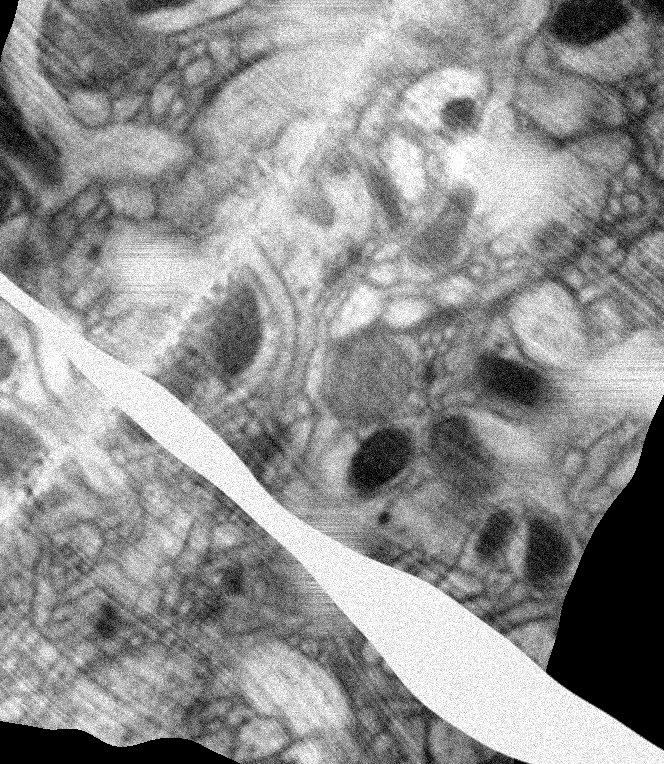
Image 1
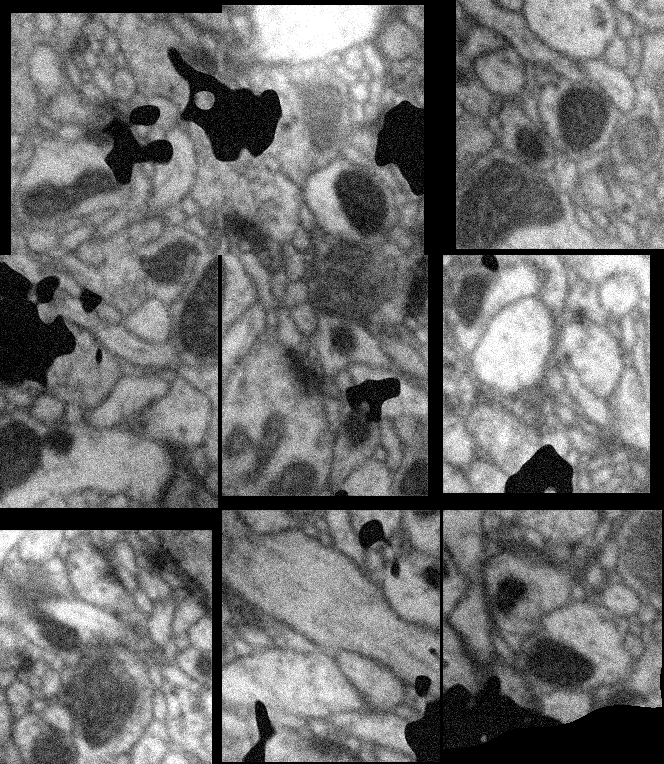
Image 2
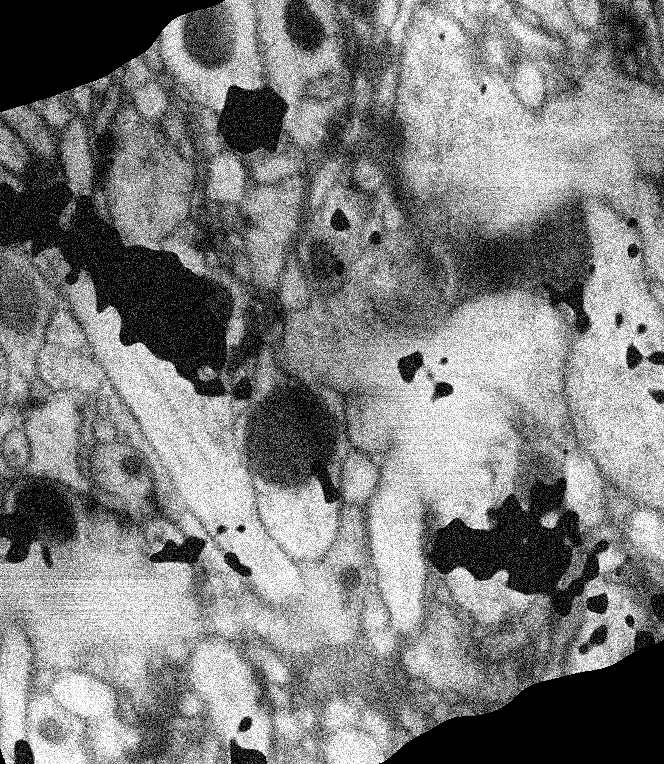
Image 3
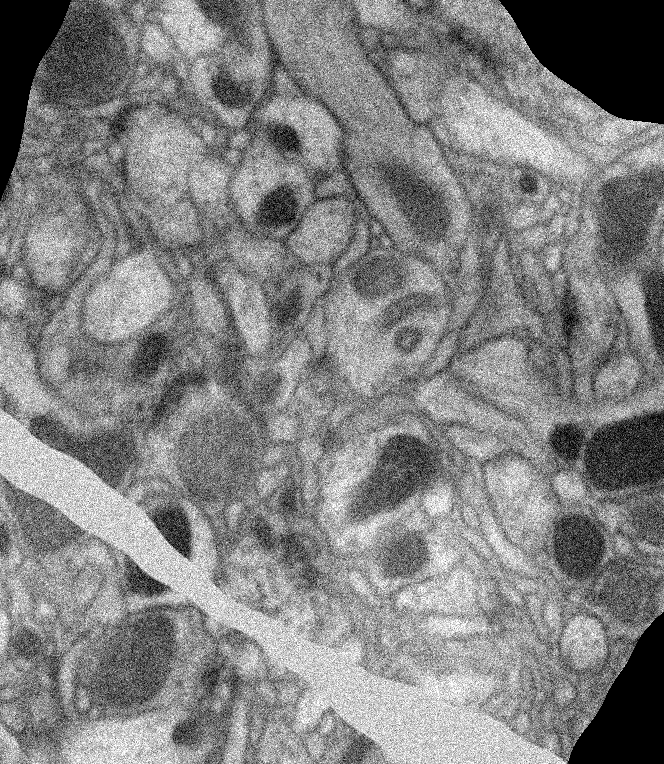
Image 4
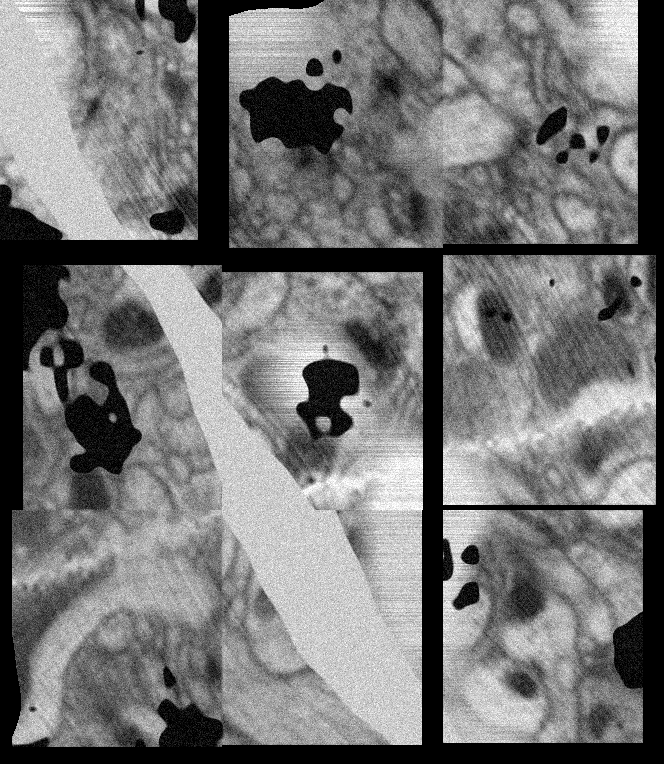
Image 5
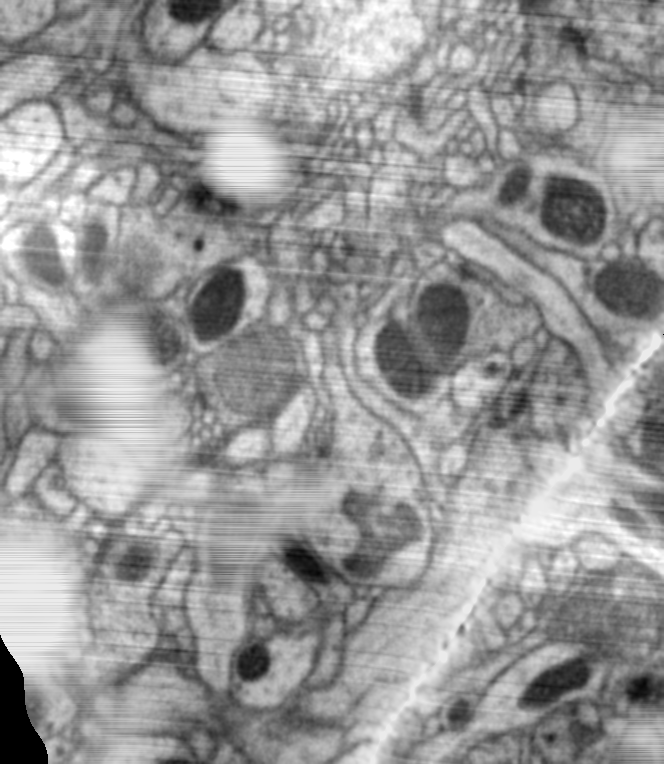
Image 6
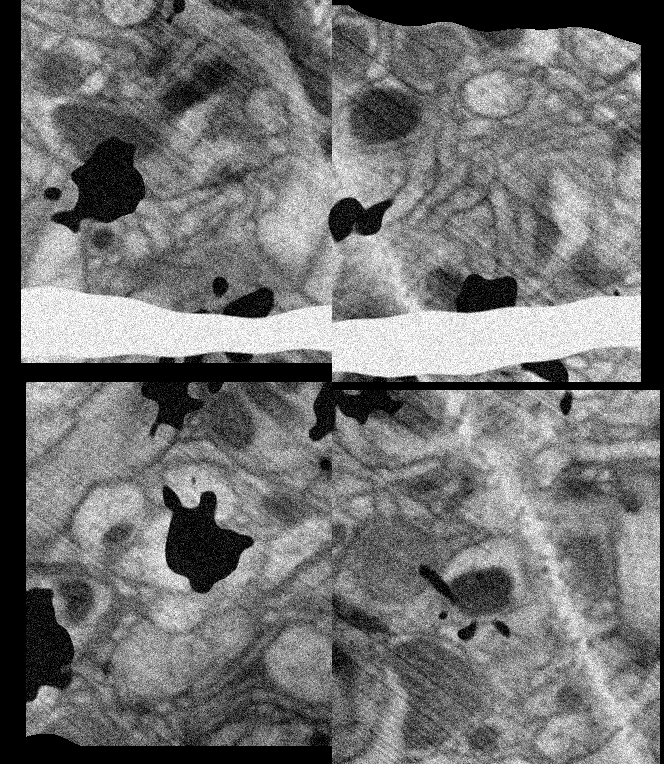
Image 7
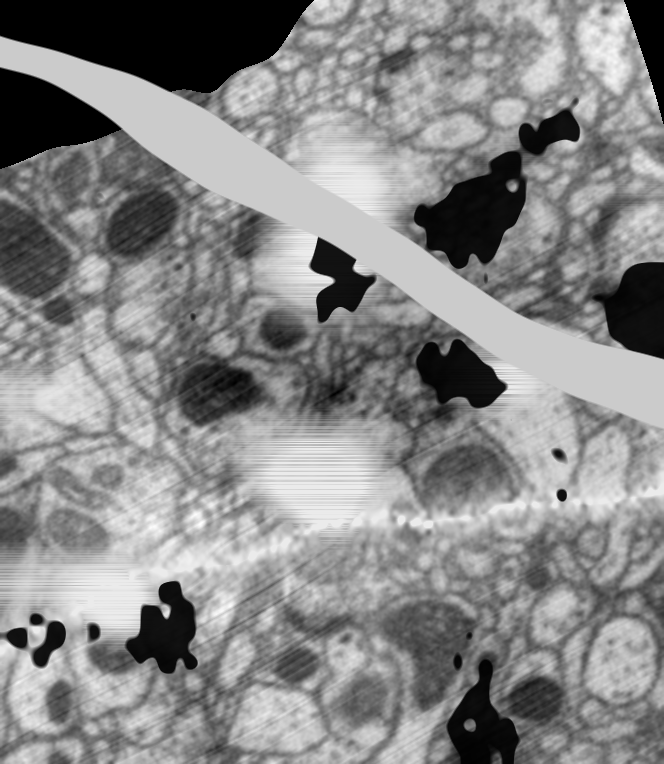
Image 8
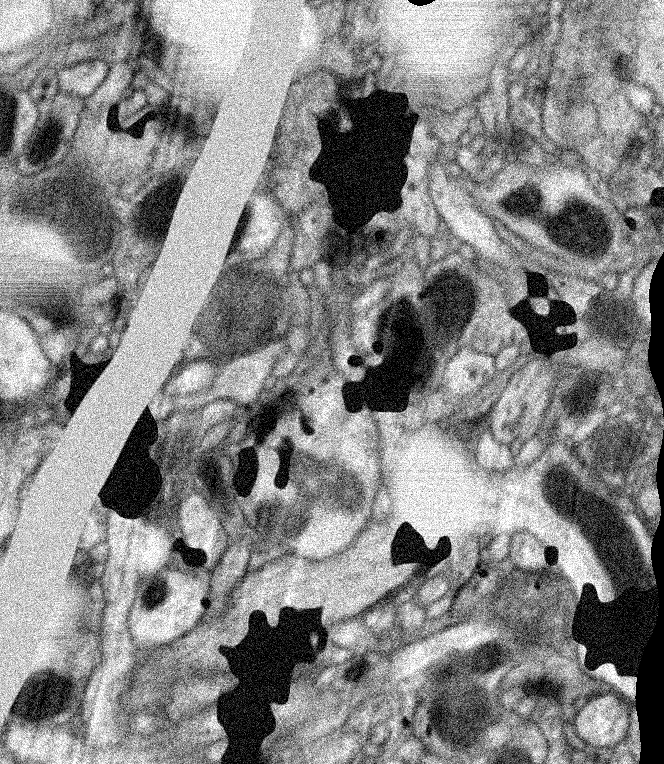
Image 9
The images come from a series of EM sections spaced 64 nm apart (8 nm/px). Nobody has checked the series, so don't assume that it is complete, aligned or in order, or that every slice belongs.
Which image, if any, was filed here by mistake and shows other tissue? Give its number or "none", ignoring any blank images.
3

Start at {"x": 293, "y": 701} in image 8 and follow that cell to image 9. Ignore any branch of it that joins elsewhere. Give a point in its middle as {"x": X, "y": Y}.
{"x": 7, "y": 354}

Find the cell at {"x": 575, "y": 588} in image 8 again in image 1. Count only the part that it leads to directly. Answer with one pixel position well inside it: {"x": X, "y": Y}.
{"x": 457, "y": 584}

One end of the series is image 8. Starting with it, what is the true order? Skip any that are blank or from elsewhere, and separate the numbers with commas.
8, 4, 7, 2, 5, 9, 1, 6

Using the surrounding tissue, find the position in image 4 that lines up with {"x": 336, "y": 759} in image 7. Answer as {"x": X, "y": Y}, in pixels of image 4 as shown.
{"x": 39, "y": 345}

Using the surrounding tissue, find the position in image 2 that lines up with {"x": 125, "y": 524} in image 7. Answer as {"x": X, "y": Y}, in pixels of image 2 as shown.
{"x": 427, "y": 575}

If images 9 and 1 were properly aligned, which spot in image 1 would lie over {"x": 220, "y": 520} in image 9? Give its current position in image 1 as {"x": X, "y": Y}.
{"x": 384, "y": 170}

